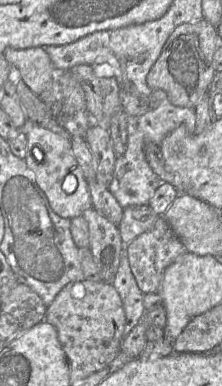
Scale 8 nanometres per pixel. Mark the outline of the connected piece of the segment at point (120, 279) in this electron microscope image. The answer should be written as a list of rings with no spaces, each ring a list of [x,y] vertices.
[[[123,242],[123,246],[121,249],[120,265],[112,285],[119,293],[123,303],[125,311],[123,336],[125,337],[138,324],[146,310],[143,305],[144,293],[138,288],[129,265],[127,244]]]

